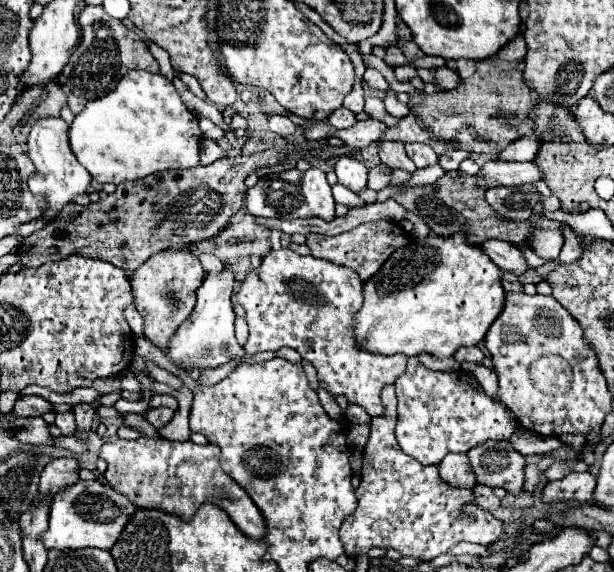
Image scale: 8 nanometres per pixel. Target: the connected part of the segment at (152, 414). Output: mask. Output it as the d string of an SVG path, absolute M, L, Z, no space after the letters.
M157 407L157 409L147 411L147 421L157 429L163 427L165 423L169 423L171 417L173 417L173 411L169 407Z

